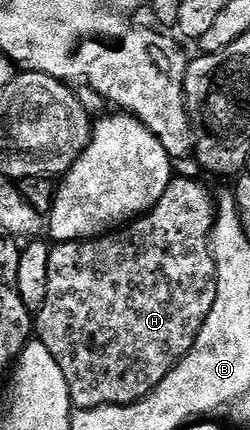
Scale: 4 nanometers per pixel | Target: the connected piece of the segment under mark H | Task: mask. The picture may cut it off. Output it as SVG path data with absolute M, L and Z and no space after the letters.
M177 176L153 209L131 223L90 241L61 241L51 246L50 287L46 303L35 314L34 333L62 367L76 409L133 405L150 395L194 347L216 298L211 246L216 214L216 202L206 186Z

